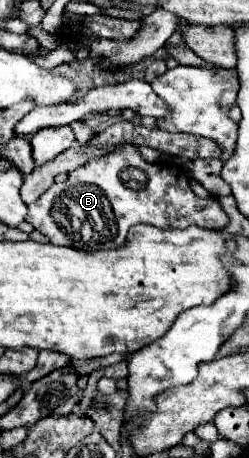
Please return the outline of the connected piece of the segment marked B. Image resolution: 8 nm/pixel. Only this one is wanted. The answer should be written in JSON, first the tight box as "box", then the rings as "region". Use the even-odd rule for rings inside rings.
{"box":[24,144,228,250],"region":[[[132,144],[114,148],[106,158],[94,158],[94,162],[86,162],[86,166],[72,170],[66,182],[52,184],[28,206],[24,220],[52,244],[80,250],[118,248],[126,240],[126,230],[142,222],[156,228],[188,228],[198,224],[214,230],[228,224],[228,216],[218,198],[196,196],[180,166],[148,164]]]}

